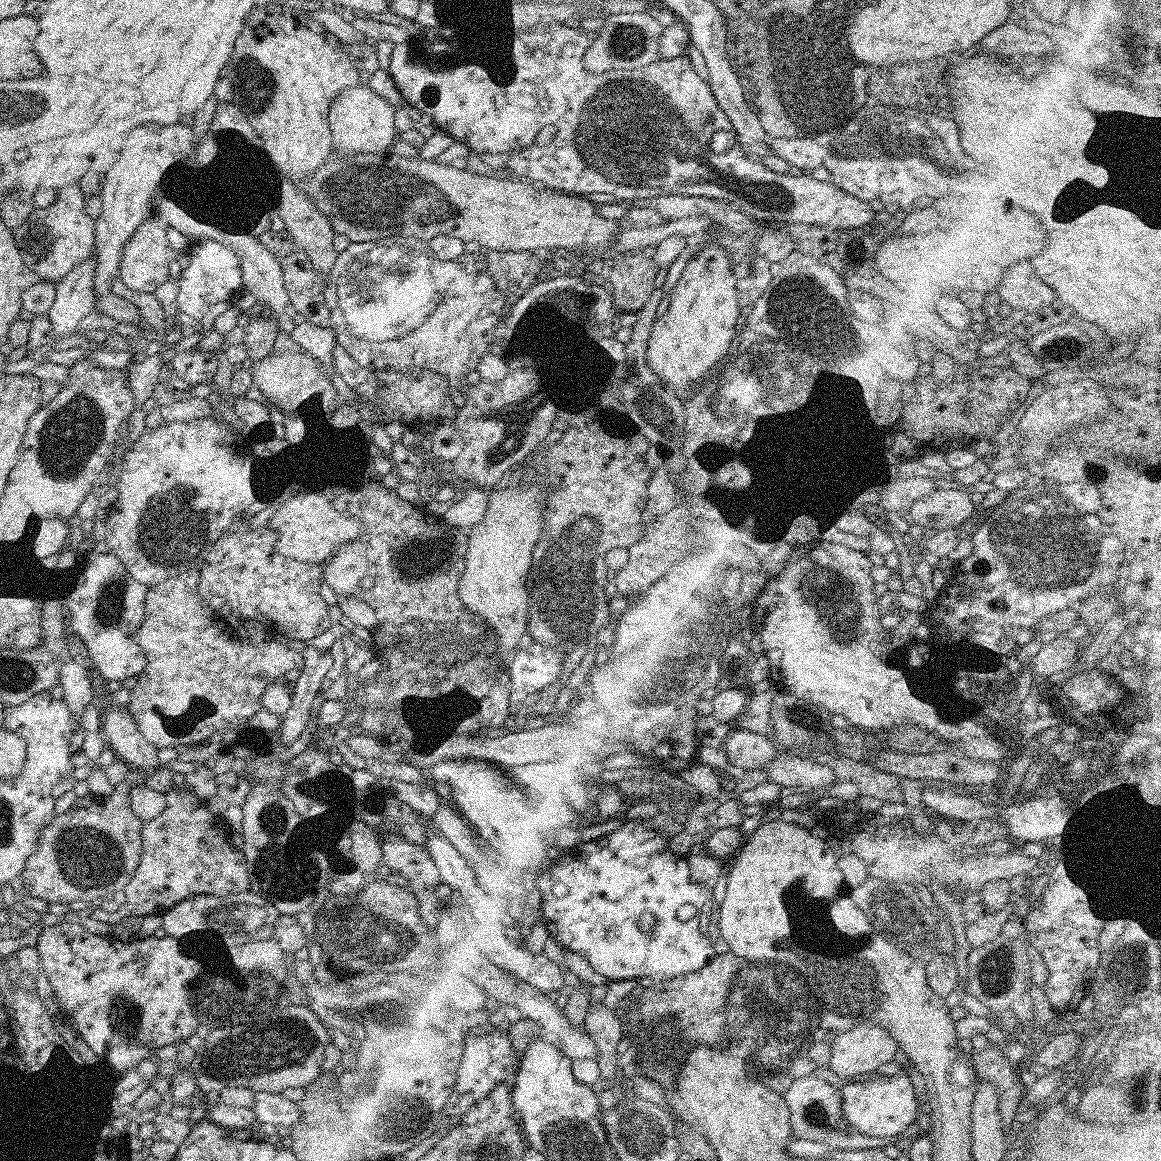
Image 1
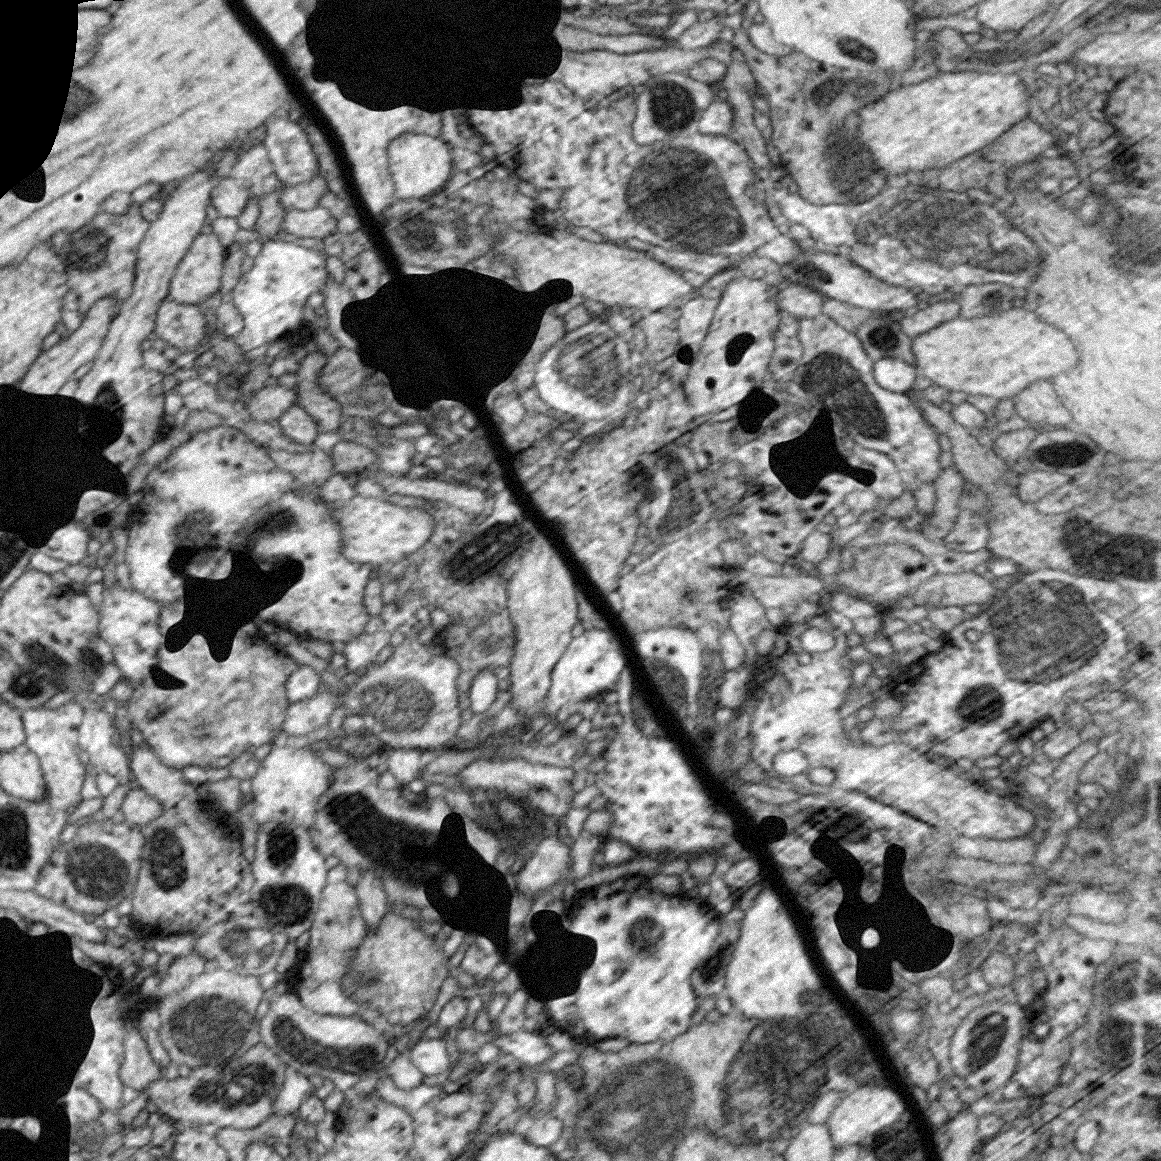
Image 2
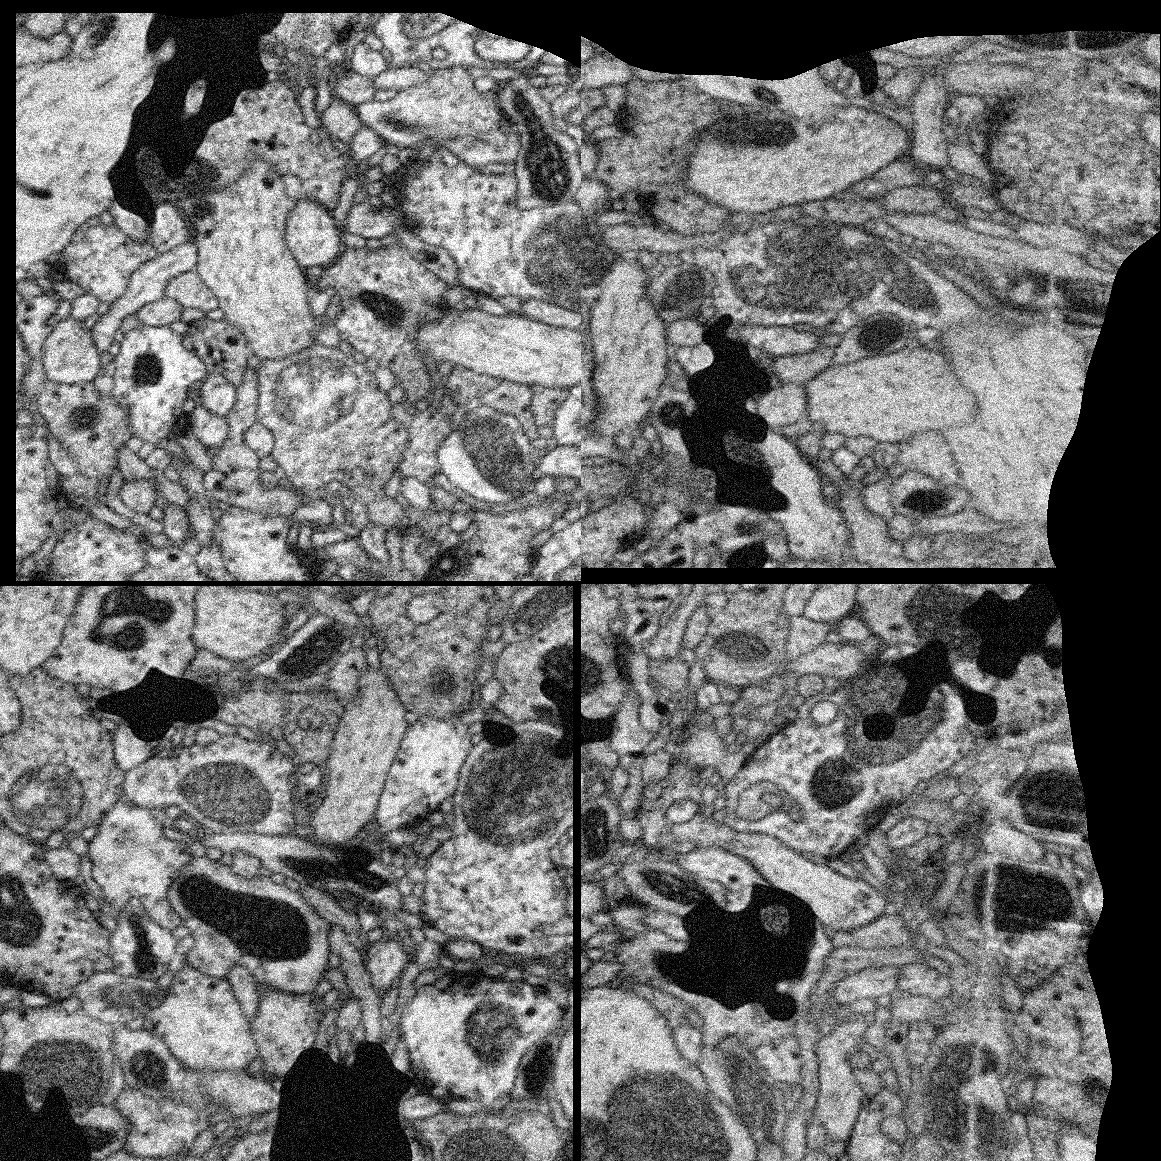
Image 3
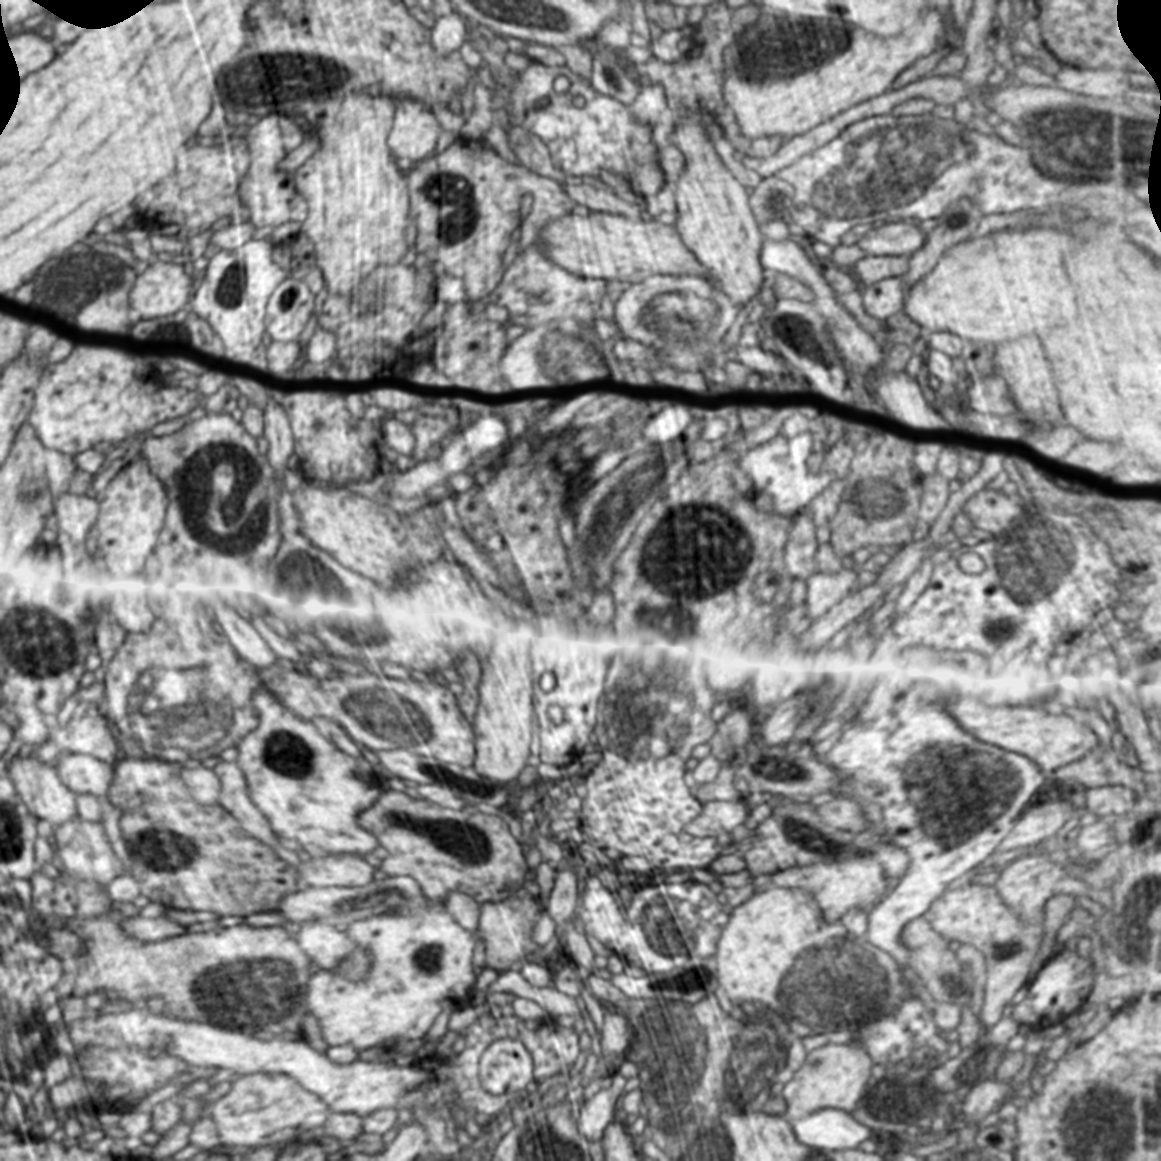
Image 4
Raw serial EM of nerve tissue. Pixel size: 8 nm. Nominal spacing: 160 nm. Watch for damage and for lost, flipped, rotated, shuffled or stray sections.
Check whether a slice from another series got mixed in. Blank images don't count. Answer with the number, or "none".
none

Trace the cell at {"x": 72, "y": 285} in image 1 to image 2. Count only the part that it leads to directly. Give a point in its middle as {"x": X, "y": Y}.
{"x": 53, "y": 369}

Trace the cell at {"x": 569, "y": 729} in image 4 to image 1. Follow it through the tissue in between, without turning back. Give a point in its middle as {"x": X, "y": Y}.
{"x": 533, "y": 668}

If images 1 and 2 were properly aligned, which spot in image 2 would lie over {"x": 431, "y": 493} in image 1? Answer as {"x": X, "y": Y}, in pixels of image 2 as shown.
{"x": 482, "y": 493}

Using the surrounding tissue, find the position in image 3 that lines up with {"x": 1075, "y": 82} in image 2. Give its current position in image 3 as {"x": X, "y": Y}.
{"x": 969, "y": 111}

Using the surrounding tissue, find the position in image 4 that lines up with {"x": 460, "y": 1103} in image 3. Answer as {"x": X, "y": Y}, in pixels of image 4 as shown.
{"x": 643, "y": 978}

